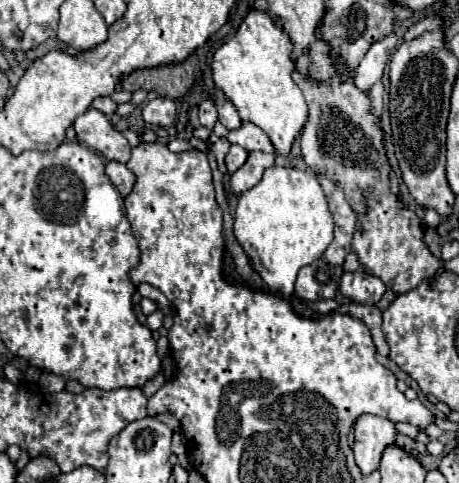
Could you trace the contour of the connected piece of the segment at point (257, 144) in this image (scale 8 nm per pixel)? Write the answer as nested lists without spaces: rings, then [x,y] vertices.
[[[242,124],[240,128],[230,130],[230,134],[226,138],[230,144],[238,144],[248,152],[254,152],[254,150],[274,152],[272,142],[268,140],[268,136],[260,128],[256,128],[256,124]]]

